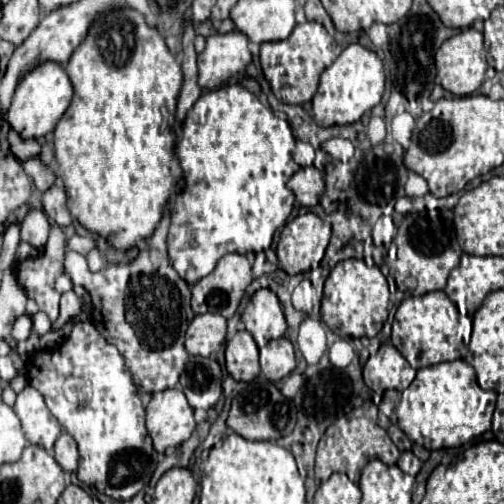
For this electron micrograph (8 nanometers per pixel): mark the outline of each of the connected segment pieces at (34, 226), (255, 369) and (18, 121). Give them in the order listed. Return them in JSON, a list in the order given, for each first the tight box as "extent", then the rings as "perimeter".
[{"extent":[21,209,49,249],"perimeter":[[[29,209],[21,221],[21,241],[41,249],[49,237],[49,221],[41,209]]]},{"extent":[225,331,259,381],"perimeter":[[[237,331],[225,349],[227,371],[235,381],[253,381],[259,375],[257,343],[247,331]]]},{"extent":[7,61,73,139],"perimeter":[[[41,61],[33,69],[21,75],[17,89],[13,93],[13,103],[7,111],[7,123],[19,131],[23,139],[39,139],[55,129],[57,121],[69,107],[73,97],[73,85],[61,63]]]}]

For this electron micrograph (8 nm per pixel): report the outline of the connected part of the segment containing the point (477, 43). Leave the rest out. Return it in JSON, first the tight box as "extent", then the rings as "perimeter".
{"extent":[435,29,487,95],"perimeter":[[[465,29],[451,39],[447,39],[437,55],[435,55],[435,67],[437,67],[437,77],[441,81],[441,87],[447,89],[453,95],[471,95],[475,93],[483,81],[485,81],[485,71],[487,71],[487,59],[483,55],[483,33],[475,29]]]}

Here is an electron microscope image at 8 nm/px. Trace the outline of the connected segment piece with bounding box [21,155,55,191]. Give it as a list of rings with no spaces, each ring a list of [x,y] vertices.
[[[41,155],[25,159],[21,165],[23,165],[23,171],[33,179],[33,183],[39,191],[47,191],[55,183],[55,173],[49,165],[45,165],[41,161]]]

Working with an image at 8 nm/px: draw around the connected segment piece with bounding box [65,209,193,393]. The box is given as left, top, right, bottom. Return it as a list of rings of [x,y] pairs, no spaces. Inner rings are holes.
[[[165,209],[163,219],[155,233],[145,241],[147,247],[139,251],[137,259],[133,263],[121,263],[121,265],[109,265],[105,271],[85,271],[85,257],[79,253],[69,251],[65,257],[65,269],[67,275],[73,279],[75,285],[83,285],[93,299],[93,325],[113,343],[121,355],[125,355],[125,363],[135,379],[135,383],[141,387],[141,393],[155,393],[163,389],[171,389],[179,383],[181,367],[185,367],[185,359],[189,357],[183,345],[185,331],[189,323],[193,321],[191,311],[191,289],[185,281],[179,279],[177,271],[167,259],[167,229],[169,229],[169,209]]]

